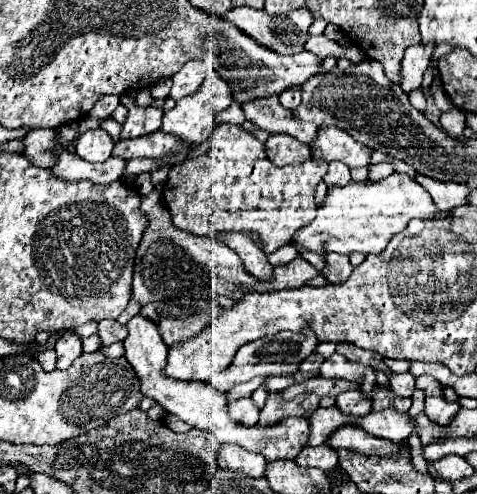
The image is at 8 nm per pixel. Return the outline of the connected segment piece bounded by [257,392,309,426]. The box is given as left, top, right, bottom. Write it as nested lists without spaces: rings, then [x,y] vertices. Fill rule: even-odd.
[[[277,392],[269,394],[265,408],[259,414],[259,422],[257,426],[275,426],[277,422],[283,422],[285,418],[291,416],[301,416],[301,418],[309,418],[309,414],[305,414],[305,408],[301,406],[299,400],[291,400],[291,402],[281,402]]]

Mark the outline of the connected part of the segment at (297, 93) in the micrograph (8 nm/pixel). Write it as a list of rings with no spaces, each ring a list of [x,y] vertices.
[[[283,90],[279,94],[279,102],[283,108],[295,108],[297,102],[301,102],[301,90]]]

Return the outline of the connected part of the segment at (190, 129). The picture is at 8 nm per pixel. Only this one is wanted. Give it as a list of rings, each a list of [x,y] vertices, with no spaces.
[[[209,70],[207,76],[205,76],[205,82],[201,84],[201,90],[197,90],[197,94],[191,94],[191,96],[185,96],[181,98],[173,110],[165,112],[163,114],[163,130],[169,132],[169,134],[175,134],[179,136],[181,140],[185,142],[191,142],[191,144],[201,144],[205,142],[213,130],[215,130],[215,114],[223,112],[229,108],[229,104],[233,102],[233,92],[231,92],[231,86],[229,82],[225,82],[215,70]]]

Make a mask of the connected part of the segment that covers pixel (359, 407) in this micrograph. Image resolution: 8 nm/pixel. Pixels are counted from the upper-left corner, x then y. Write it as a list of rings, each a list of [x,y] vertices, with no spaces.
[[[359,390],[353,392],[343,392],[341,396],[337,396],[335,406],[349,416],[365,416],[371,412],[371,398],[367,398],[365,394],[361,394]]]

